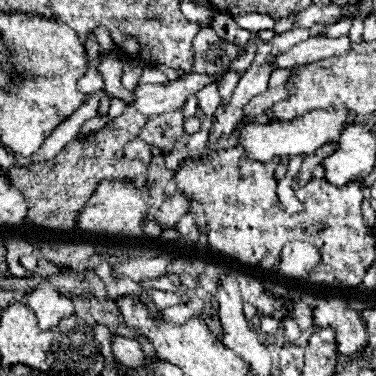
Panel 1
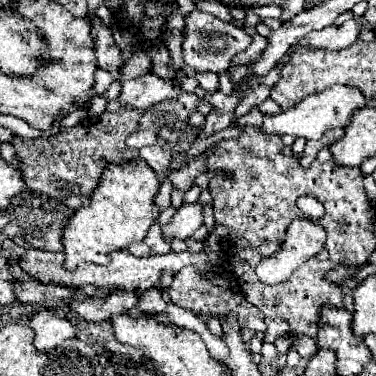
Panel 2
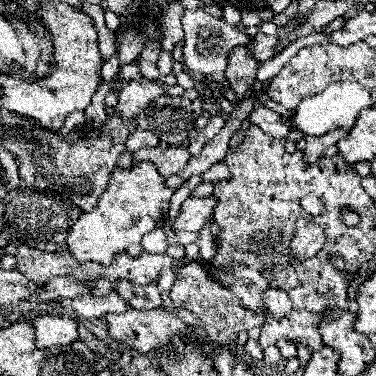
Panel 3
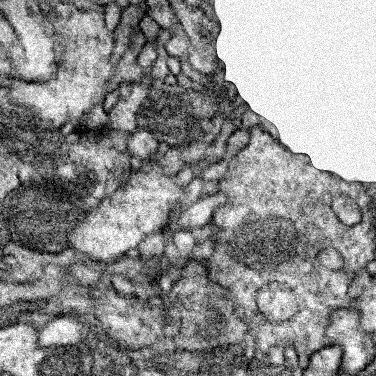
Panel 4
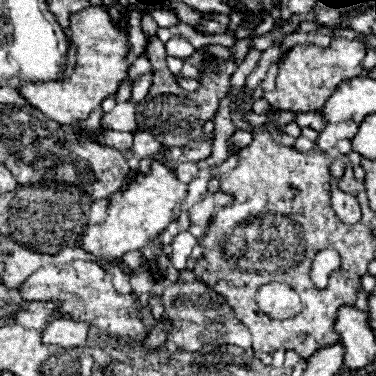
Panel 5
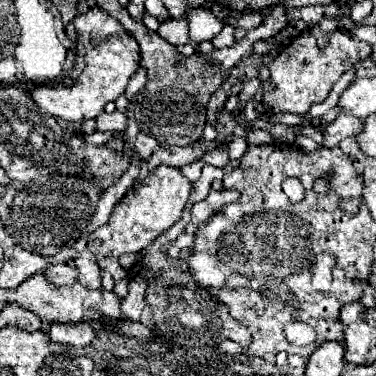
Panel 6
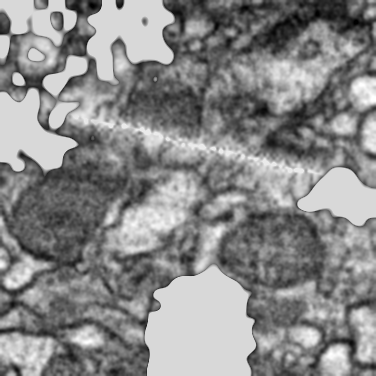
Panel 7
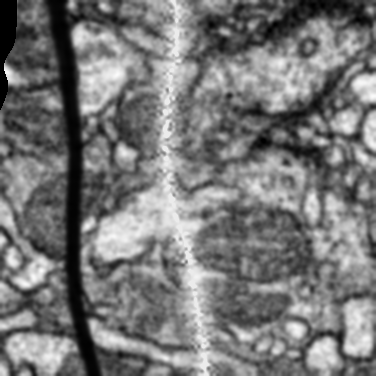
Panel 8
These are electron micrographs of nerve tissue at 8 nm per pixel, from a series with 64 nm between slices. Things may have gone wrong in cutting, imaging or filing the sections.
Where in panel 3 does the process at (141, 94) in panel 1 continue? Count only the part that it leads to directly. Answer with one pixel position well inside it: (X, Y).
(136, 95)

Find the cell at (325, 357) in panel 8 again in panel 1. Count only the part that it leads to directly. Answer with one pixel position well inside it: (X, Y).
(321, 353)

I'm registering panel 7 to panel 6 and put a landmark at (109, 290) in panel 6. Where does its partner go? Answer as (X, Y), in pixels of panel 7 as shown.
(115, 292)

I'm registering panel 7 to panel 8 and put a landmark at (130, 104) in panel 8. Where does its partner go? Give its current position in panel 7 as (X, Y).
(141, 93)

